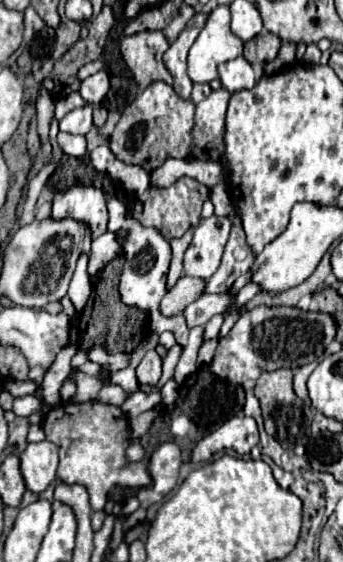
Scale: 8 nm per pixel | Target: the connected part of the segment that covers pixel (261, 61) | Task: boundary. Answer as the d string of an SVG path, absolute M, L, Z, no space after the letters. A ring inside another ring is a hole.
M263 32L259 36L255 36L253 40L245 42L245 58L247 62L255 68L257 76L263 72L263 66L267 62L273 62L279 54L279 48L281 48L281 40L277 34L271 34L271 32Z

